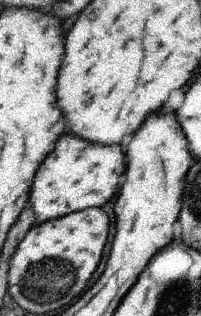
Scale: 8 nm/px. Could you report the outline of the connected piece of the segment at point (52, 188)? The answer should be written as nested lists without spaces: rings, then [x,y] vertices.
[[[66,134],[62,142],[58,142],[58,150],[42,162],[42,170],[38,170],[38,178],[34,178],[34,194],[30,194],[30,208],[36,216],[36,222],[52,222],[58,218],[66,218],[68,214],[102,208],[104,202],[114,198],[120,192],[118,176],[126,170],[126,156],[120,150],[120,144],[104,146],[82,140],[80,136]]]

